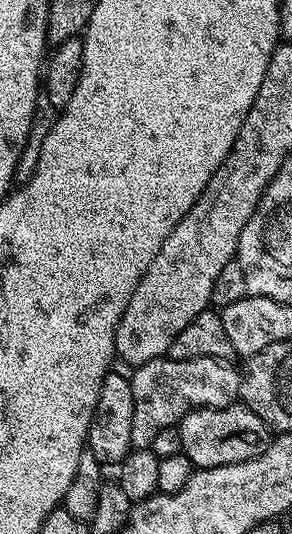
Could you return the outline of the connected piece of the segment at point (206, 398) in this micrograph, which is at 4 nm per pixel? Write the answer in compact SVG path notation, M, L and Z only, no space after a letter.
M165 356L135 367L130 379L134 392L134 425L130 428L133 450L149 449L162 428L179 426L192 410L233 405L240 397L241 371L232 365L219 358L174 360Z

